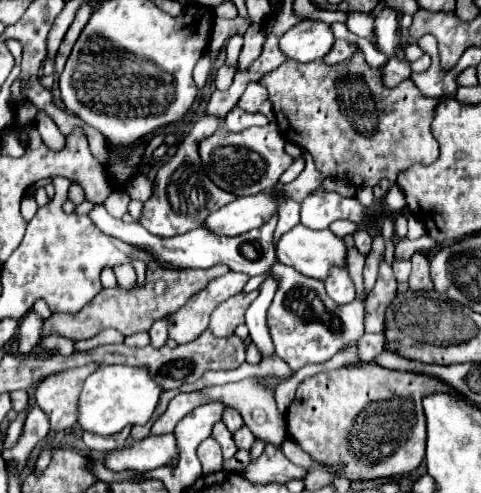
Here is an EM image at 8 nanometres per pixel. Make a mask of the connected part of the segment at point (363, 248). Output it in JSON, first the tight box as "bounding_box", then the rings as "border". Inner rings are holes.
{"bounding_box":[353,230,373,254],"border":[[[357,230],[357,232],[353,234],[353,240],[355,240],[355,246],[357,246],[357,250],[359,250],[361,254],[369,254],[371,240],[373,240],[369,232],[365,232],[365,230]]]}

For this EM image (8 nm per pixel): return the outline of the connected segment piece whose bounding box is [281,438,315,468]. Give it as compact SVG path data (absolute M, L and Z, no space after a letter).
M287 438L287 440L281 444L281 450L283 450L283 454L285 454L293 464L297 464L297 466L311 468L313 462L315 462L315 460L311 460L311 456L305 454L305 452L301 450L301 446L299 446L295 440L291 440L291 438Z

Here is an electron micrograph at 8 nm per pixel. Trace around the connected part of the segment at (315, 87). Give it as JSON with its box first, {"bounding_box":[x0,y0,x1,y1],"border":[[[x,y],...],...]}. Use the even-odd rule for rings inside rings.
{"bounding_box":[261,50,439,188],"border":[[[357,50],[349,60],[333,66],[323,60],[307,64],[285,60],[285,64],[265,74],[261,78],[261,84],[269,90],[269,100],[273,104],[281,136],[285,136],[287,142],[297,144],[301,150],[309,152],[323,176],[345,174],[357,188],[373,188],[381,178],[395,182],[397,174],[411,164],[433,164],[439,156],[439,144],[431,134],[431,122],[439,100],[423,96],[413,80],[403,80],[399,86],[387,88],[381,78],[381,68],[371,68],[361,50]]]}

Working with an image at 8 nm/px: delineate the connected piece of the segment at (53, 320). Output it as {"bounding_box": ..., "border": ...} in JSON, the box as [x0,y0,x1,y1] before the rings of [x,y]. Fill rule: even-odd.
{"bounding_box":[41,264,211,342],"border":[[[149,264],[145,288],[135,286],[131,292],[121,292],[119,288],[101,290],[95,296],[95,300],[91,300],[81,310],[81,314],[77,314],[77,316],[57,316],[57,314],[53,314],[51,318],[47,318],[43,322],[43,328],[41,328],[41,338],[47,338],[51,334],[59,334],[59,336],[65,336],[65,338],[77,342],[77,340],[91,338],[105,328],[115,328],[123,336],[131,336],[131,334],[137,334],[137,332],[149,332],[149,328],[155,320],[177,312],[181,308],[181,304],[185,304],[185,300],[189,300],[197,292],[205,290],[209,282],[211,280],[197,280],[195,268],[163,270],[163,268],[159,268],[159,264]]]}

